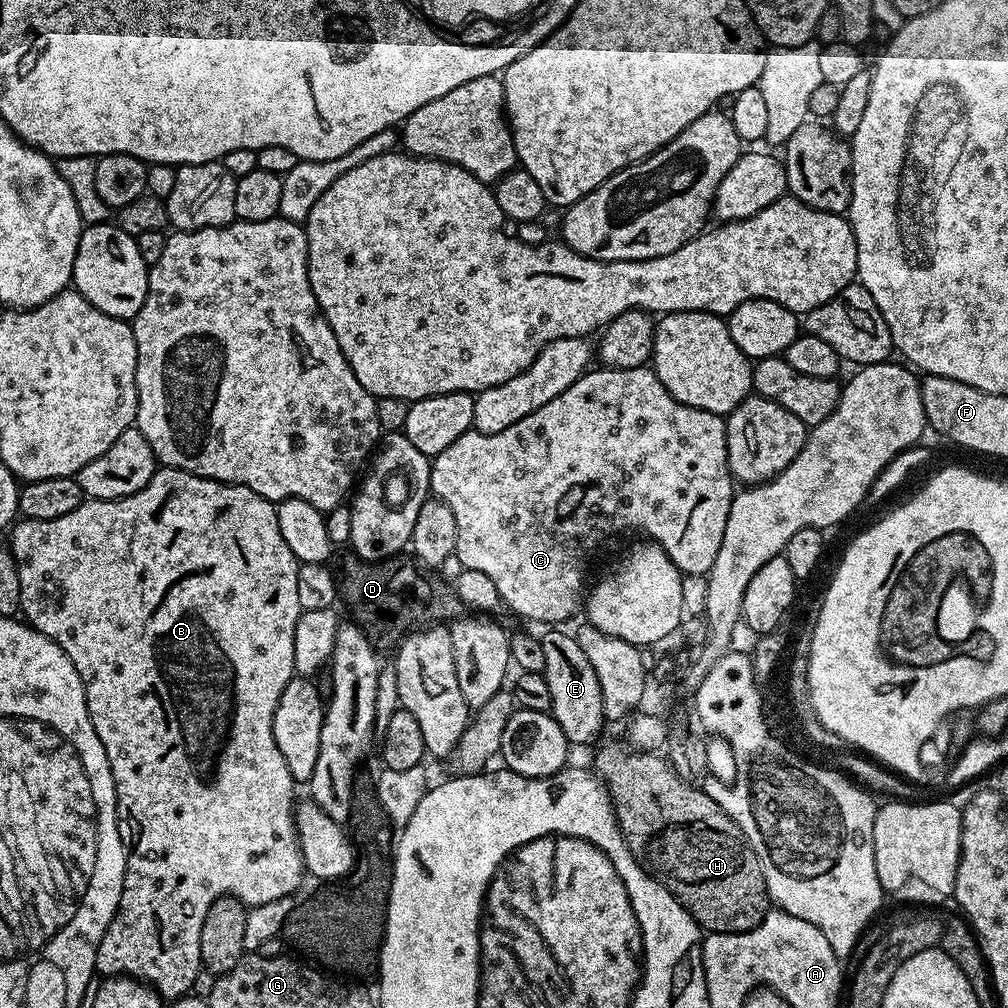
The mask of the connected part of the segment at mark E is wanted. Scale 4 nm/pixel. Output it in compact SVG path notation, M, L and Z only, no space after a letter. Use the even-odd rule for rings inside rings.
M548 630L545 631L548 633L540 636L542 651L546 657L543 673L546 686L550 686L550 715L556 719L558 726L562 726L562 734L566 734L569 745L595 745L601 739L600 731L606 725L602 686L598 686L598 674L594 674L594 666L590 666L586 654L582 654L582 646L578 646L575 635L568 633L567 636L560 631L564 630Z

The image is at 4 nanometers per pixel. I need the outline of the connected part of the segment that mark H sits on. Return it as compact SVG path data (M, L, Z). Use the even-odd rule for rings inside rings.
M616 740L603 744L595 749L594 771L608 790L626 846L638 863L652 873L663 888L670 890L670 894L696 919L701 929L709 933L745 932L761 924L770 910L762 862L748 845L748 839L734 818L730 818L730 814L726 814L726 810L722 810L722 806L718 806L718 802L714 802L703 787L695 788L688 784L692 782L680 776L665 757L663 760L663 755L641 752Z

